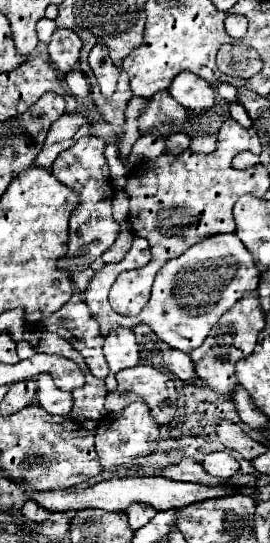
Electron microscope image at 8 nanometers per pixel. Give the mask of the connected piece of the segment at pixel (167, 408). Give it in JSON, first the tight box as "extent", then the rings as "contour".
{"extent":[106,364,178,424],"contour":[[[138,364],[128,370],[120,370],[116,374],[118,390],[106,396],[106,410],[118,412],[126,408],[132,400],[144,398],[146,404],[152,408],[152,416],[160,424],[168,424],[174,418],[176,412],[176,400],[178,392],[174,386],[174,380],[160,372],[154,366]]]}

